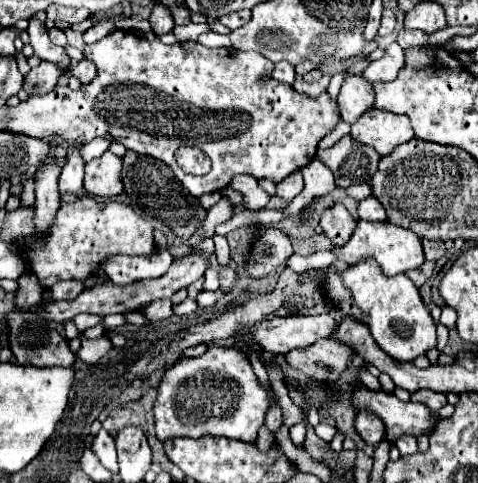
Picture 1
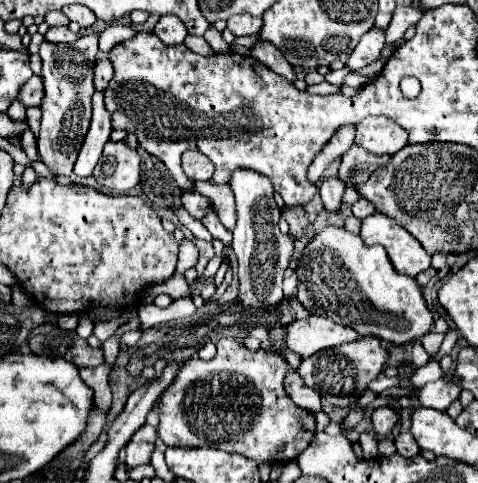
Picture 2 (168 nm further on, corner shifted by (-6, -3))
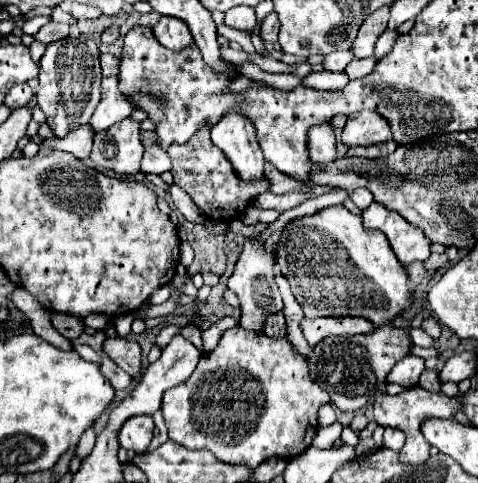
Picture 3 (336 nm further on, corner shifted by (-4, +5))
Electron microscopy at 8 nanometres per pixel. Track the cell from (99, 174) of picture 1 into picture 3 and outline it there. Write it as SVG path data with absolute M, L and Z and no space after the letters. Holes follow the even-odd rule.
M125 118L109 132L95 136L91 160L97 168L111 168L119 174L137 174L143 158L143 144L139 138L141 124Z

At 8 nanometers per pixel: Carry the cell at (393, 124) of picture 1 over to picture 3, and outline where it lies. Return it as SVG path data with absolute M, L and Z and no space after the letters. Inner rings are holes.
M357 112L353 116L349 116L343 134L341 134L341 142L349 148L353 146L371 146L371 144L381 144L391 140L391 128L385 122L383 116L379 116L377 112Z

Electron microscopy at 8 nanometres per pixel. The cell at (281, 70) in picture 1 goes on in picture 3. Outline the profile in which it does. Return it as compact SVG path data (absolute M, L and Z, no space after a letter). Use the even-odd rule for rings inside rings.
M271 12L271 14L261 22L261 40L275 42L275 40L277 40L277 34L279 34L279 20L277 20L277 14Z

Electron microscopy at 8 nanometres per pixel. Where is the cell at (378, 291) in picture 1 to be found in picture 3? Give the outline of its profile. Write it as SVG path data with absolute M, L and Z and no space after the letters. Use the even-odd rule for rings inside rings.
M343 204L289 222L275 252L277 266L289 280L305 318L361 316L383 326L411 306L407 274L383 232L363 228L361 216L351 214Z

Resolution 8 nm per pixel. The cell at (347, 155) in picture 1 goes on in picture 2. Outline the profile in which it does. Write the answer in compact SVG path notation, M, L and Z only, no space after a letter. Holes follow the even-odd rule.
M353 144L341 158L339 180L343 180L345 186L359 186L371 176L371 172L375 172L379 166L385 166L389 160L391 156L375 156Z

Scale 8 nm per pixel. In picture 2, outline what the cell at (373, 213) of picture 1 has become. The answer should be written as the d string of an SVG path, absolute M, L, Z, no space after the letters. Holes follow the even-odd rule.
M361 198L359 202L355 202L353 204L353 214L357 216L357 218L365 218L365 216L371 216L371 214L375 214L375 206L369 202L369 200L365 200L365 198Z

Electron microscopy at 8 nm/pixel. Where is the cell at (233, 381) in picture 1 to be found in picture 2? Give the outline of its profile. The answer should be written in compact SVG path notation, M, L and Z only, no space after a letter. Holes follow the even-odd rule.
M221 338L217 346L217 354L213 360L205 362L199 358L187 360L171 386L163 392L157 402L159 408L159 438L165 446L181 446L181 448L219 448L225 452L243 454L257 464L261 462L291 462L299 456L313 438L315 432L315 418L311 412L299 408L285 392L283 378L285 378L287 364L283 358L275 354L267 354L263 350L251 352L235 338Z

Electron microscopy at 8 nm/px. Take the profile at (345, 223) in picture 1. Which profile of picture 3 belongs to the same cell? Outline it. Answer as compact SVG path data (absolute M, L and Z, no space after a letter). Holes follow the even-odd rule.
M317 124L317 128L309 128L307 136L309 158L315 164L329 164L335 160L335 134L331 124Z

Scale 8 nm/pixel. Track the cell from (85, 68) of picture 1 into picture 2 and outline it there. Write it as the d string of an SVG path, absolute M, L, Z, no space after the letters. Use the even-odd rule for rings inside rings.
M97 60L95 62L95 72L93 72L95 90L105 90L111 78L113 78L113 66L111 66L111 62L109 60Z

